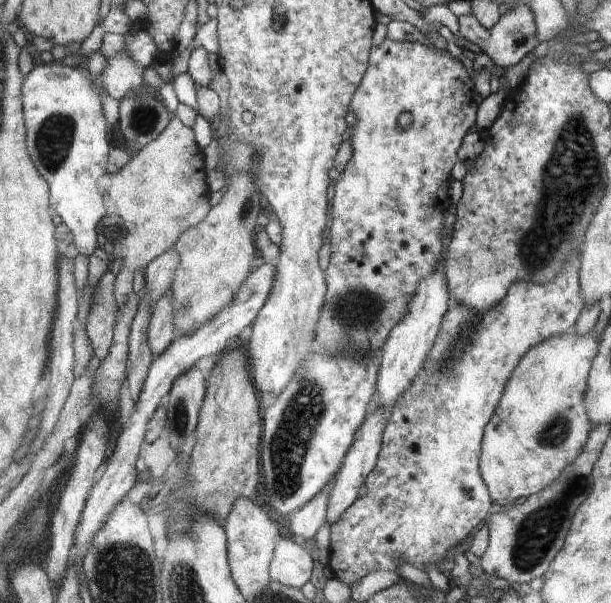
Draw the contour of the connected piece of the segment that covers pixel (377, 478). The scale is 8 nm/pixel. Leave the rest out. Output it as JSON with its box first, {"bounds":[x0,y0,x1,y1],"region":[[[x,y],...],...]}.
{"bounds":[328,254,586,587],"region":[[[571,254],[564,268],[559,270],[558,274],[555,274],[554,280],[542,284],[532,282],[531,280],[518,281],[510,287],[506,297],[490,310],[484,312],[474,310],[467,304],[455,304],[454,307],[449,306],[449,309],[446,311],[447,319],[442,319],[443,331],[439,331],[439,339],[435,338],[434,341],[435,351],[431,351],[431,359],[427,359],[427,363],[423,364],[423,375],[419,375],[419,379],[415,379],[415,383],[410,385],[411,391],[407,391],[407,395],[403,395],[403,399],[399,399],[399,403],[395,402],[392,409],[388,411],[388,420],[386,421],[384,437],[382,438],[382,444],[376,459],[376,466],[364,477],[367,493],[362,497],[358,497],[353,502],[353,505],[350,505],[344,511],[344,514],[341,514],[340,518],[330,525],[330,548],[328,549],[328,555],[329,569],[332,571],[333,577],[351,587],[366,573],[377,570],[397,571],[397,563],[401,560],[405,560],[424,571],[423,565],[425,565],[425,562],[439,563],[443,559],[443,555],[453,545],[457,547],[459,543],[465,543],[465,537],[473,532],[473,529],[479,523],[483,523],[483,519],[487,517],[487,513],[489,513],[491,505],[493,505],[490,493],[487,493],[487,486],[481,477],[479,469],[479,454],[485,426],[491,419],[497,403],[499,403],[503,395],[503,390],[509,376],[517,367],[523,355],[531,347],[546,341],[547,338],[574,329],[579,314],[582,313],[586,306],[585,298],[582,295],[580,258],[576,257],[575,254]]]}

